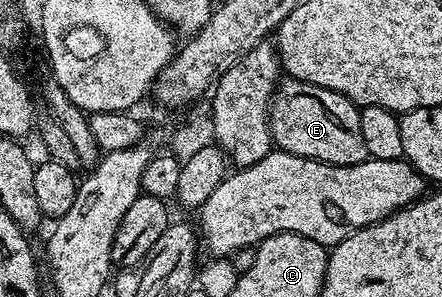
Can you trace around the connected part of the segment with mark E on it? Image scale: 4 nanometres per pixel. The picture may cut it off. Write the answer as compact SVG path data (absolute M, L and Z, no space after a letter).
M280 79L271 102L271 138L278 151L322 164L349 166L368 159L365 137L361 135L359 108L353 101L333 90L300 80Z

